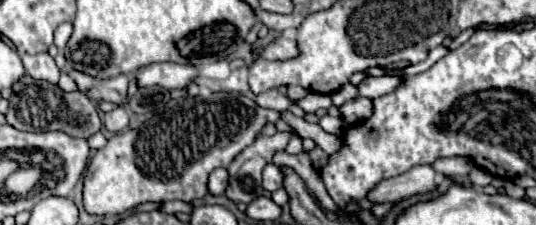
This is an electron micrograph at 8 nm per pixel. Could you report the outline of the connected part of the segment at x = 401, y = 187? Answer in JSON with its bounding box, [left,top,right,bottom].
[366,166,436,204]

